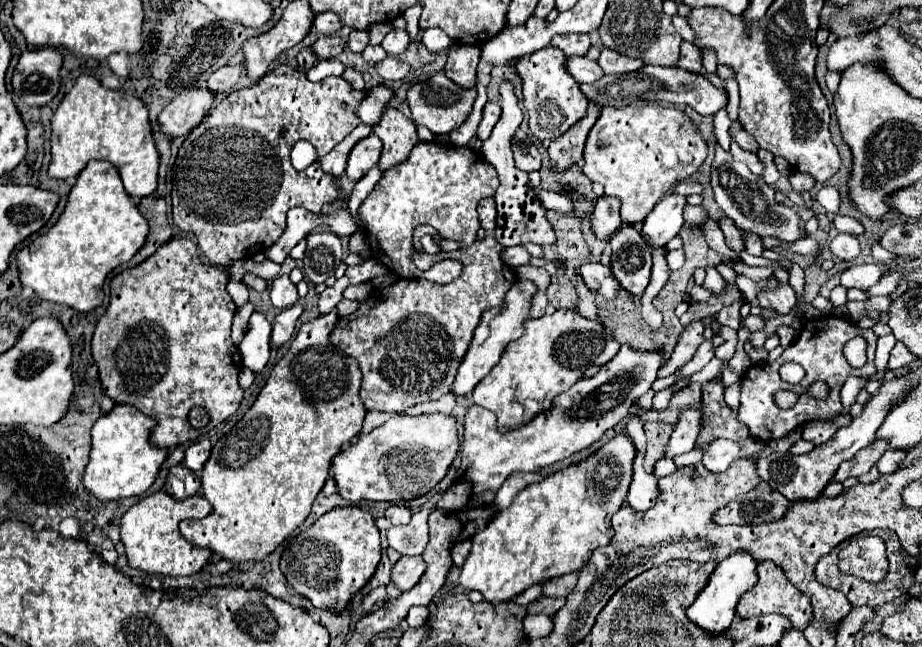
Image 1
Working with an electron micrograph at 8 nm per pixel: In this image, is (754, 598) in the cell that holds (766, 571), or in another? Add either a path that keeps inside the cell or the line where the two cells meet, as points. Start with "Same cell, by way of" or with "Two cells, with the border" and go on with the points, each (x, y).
Same cell, by way of (763, 586)

